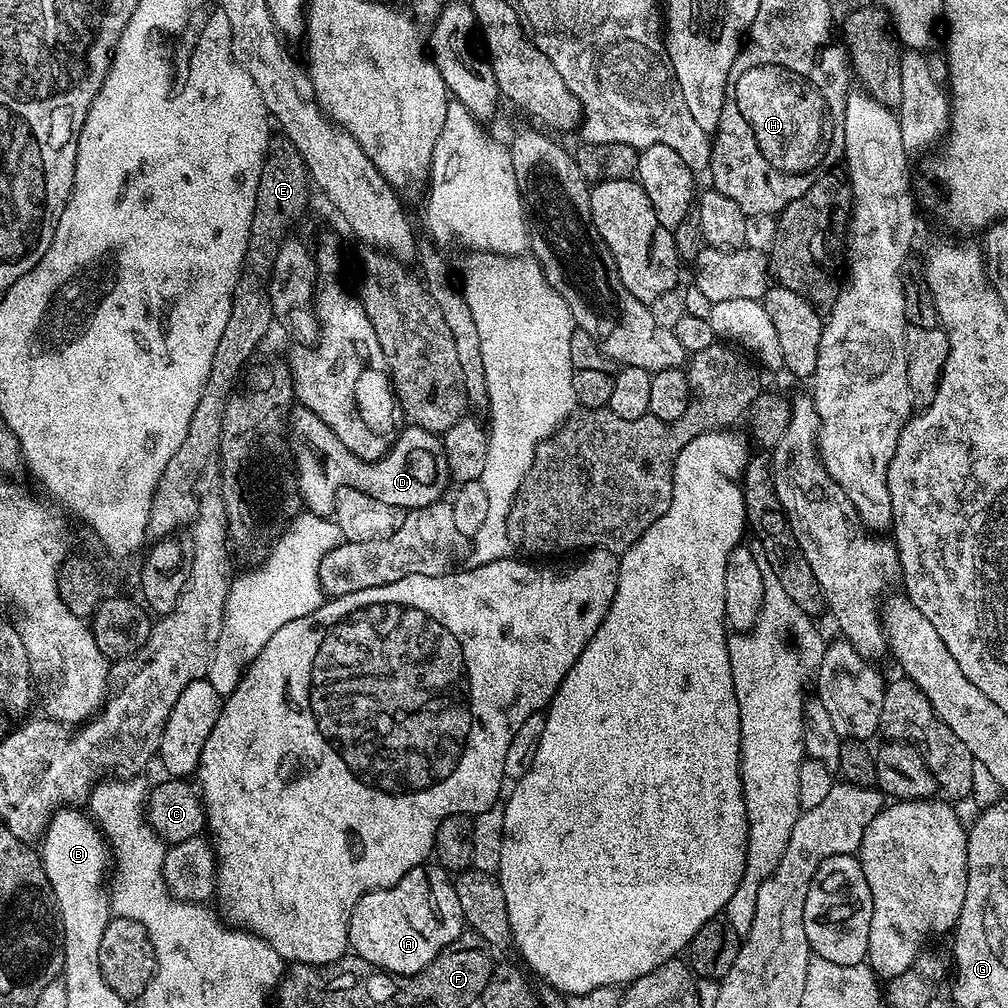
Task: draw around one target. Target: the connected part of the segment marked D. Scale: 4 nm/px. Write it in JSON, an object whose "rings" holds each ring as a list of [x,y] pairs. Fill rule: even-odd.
{"rings":[[[303,406],[293,407],[286,439],[303,507],[315,516],[331,517],[334,498],[338,498],[338,490],[346,486],[354,486],[354,490],[362,490],[362,494],[370,494],[370,498],[378,498],[378,502],[405,510],[441,503],[445,499],[444,491],[450,485],[442,439],[425,428],[408,426],[405,429],[397,435],[392,449],[382,459],[360,460],[353,452],[346,450],[338,434],[334,434],[334,430],[330,430],[318,414]]]}

